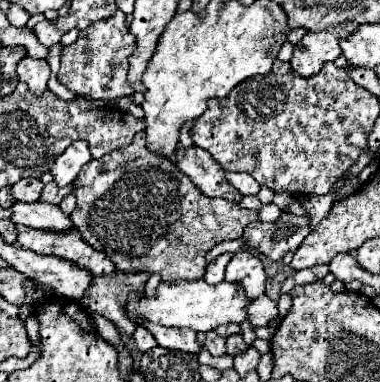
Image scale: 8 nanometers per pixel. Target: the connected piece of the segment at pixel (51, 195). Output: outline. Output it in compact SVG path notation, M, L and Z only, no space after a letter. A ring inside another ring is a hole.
M51 181L43 187L41 201L47 201L47 203L53 203L53 205L59 205L61 199L63 199L65 195L69 195L69 193L73 193L73 183L67 185L67 187L57 187L57 183Z

